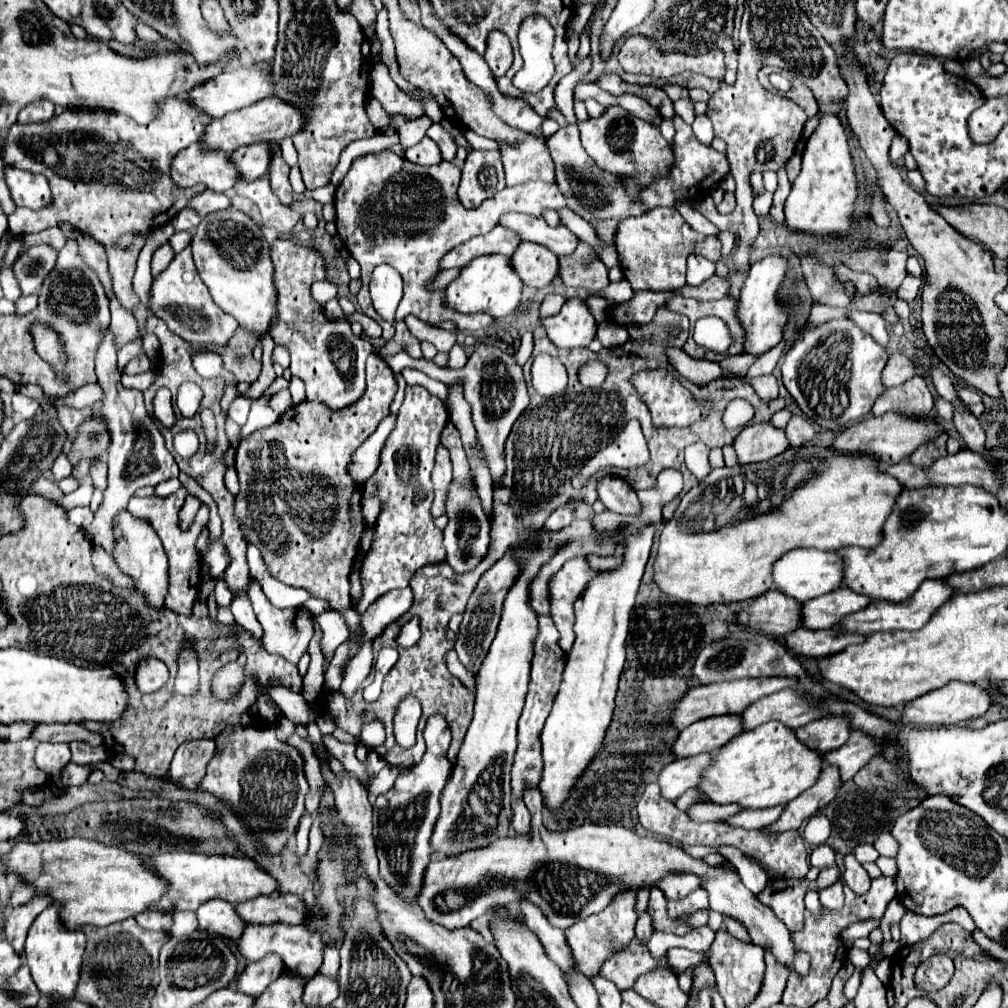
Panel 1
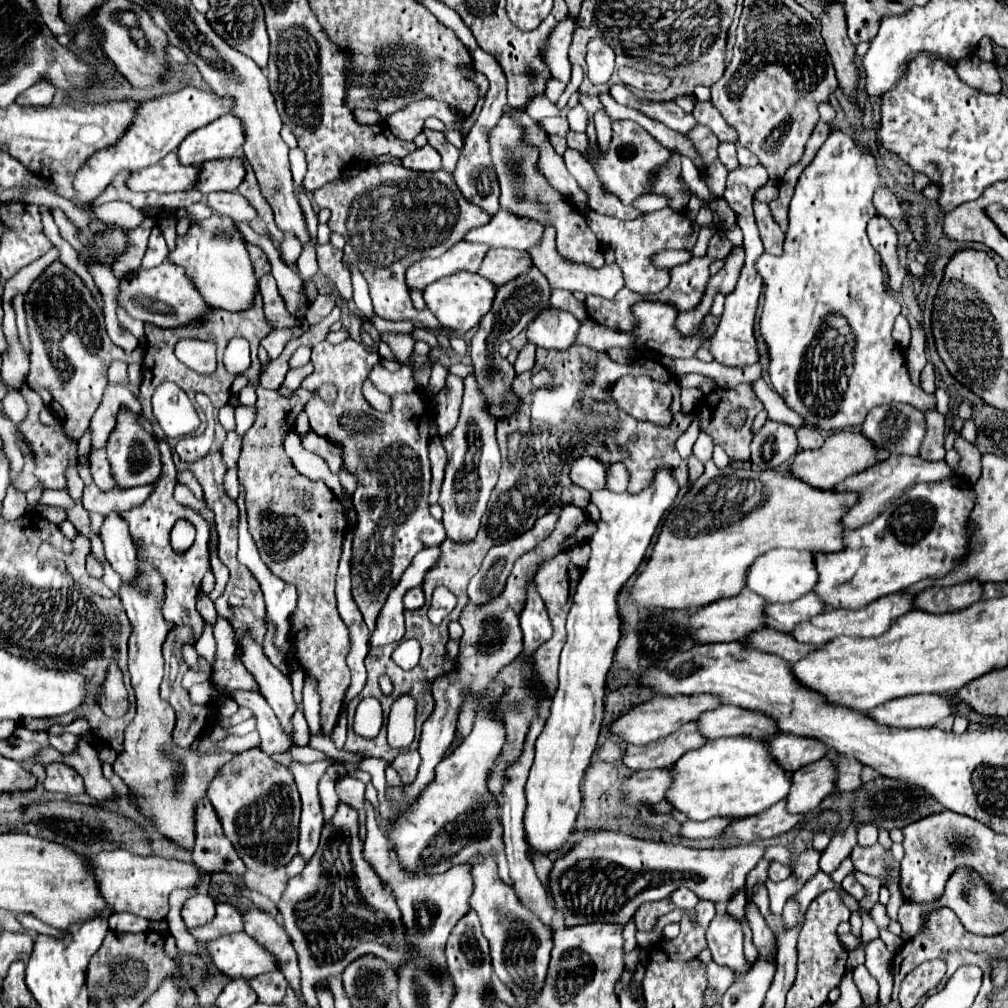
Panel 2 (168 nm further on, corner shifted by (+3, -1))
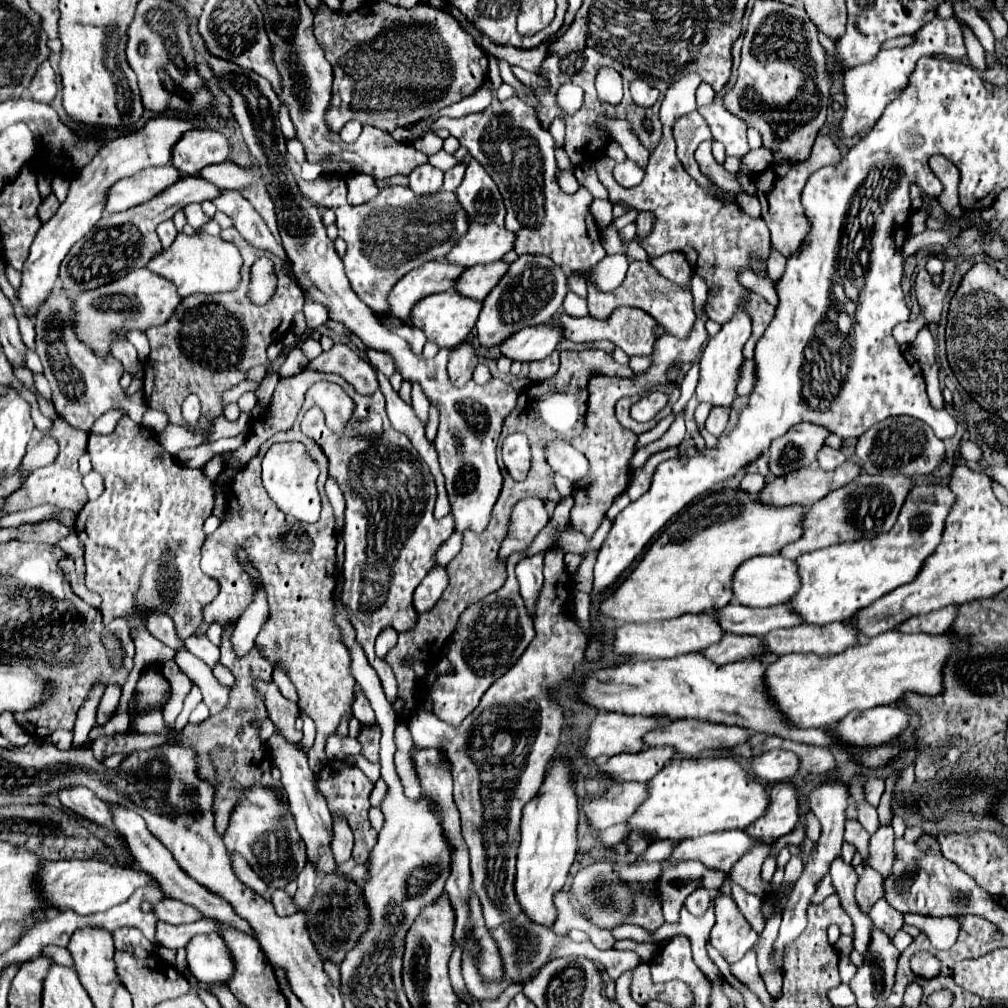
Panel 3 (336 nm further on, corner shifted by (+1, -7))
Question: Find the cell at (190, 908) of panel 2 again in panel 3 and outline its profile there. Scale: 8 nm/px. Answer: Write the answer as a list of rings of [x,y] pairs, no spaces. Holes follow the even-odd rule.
[[[162,900],[156,906],[144,906],[144,912],[154,912],[158,920],[168,924],[192,924],[202,918],[202,912],[190,904],[176,902],[176,900]]]

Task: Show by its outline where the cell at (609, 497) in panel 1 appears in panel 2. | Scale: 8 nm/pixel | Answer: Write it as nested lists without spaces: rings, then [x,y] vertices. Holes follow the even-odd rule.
[[[578,456],[570,462],[570,478],[588,492],[606,488],[606,468],[592,456]]]

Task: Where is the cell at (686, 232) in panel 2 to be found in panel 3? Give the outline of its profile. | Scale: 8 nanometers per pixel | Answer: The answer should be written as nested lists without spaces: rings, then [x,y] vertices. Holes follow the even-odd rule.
[[[638,212],[638,218],[636,218],[638,242],[642,242],[642,240],[644,240],[644,238],[650,234],[650,230],[652,230],[654,222],[656,222],[656,216],[654,216],[652,212]]]

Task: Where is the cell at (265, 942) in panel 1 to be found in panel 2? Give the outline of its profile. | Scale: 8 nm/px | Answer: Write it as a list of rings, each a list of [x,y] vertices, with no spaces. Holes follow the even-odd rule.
[[[244,932],[206,942],[206,952],[210,962],[228,980],[254,978],[258,974],[278,970],[274,956]]]

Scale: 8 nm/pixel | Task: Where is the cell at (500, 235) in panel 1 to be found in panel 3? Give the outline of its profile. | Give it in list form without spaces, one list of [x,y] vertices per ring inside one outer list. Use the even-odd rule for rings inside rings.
[[[434,260],[428,264],[422,264],[420,268],[408,272],[400,278],[400,282],[392,288],[392,294],[388,298],[392,316],[400,318],[402,322],[410,318],[412,306],[430,294],[452,290],[462,276],[464,266],[450,264],[448,260]]]

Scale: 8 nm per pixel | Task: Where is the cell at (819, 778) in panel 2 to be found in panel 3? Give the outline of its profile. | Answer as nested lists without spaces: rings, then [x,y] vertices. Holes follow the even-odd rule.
[[[778,782],[770,792],[770,806],[764,816],[760,816],[752,826],[748,826],[748,834],[764,844],[772,842],[772,838],[780,838],[792,832],[798,824],[800,816],[800,792],[792,782]]]

